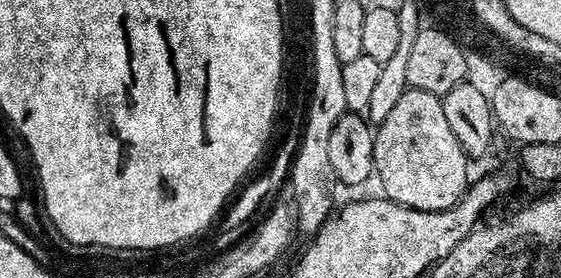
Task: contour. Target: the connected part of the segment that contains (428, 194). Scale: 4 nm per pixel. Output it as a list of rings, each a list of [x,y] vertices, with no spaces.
[[[405,90],[402,99],[398,99],[398,104],[390,110],[390,115],[386,115],[384,122],[375,130],[374,163],[375,176],[380,176],[380,185],[384,188],[383,196],[411,209],[442,211],[455,205],[470,184],[469,158],[462,151],[458,139],[454,139],[454,131],[450,131],[450,126],[446,124],[440,97],[430,91]]]

